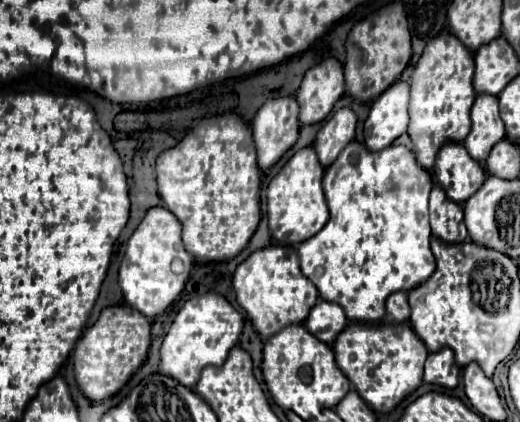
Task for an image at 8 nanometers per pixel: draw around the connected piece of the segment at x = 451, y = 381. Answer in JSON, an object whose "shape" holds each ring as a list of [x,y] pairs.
{"shape":[[[444,348],[436,354],[428,354],[424,368],[424,382],[454,390],[458,386],[458,378],[460,378],[460,366],[456,366],[452,350]]]}

